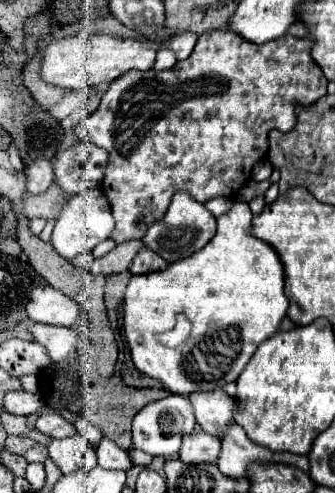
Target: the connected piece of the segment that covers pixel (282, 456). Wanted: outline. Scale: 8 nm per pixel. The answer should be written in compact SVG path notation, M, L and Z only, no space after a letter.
M233 423L229 431L225 431L225 439L221 439L221 455L217 459L217 467L223 475L229 477L243 477L247 475L247 467L253 461L275 461L275 463L285 463L303 471L309 471L309 457L307 455L293 455L293 453L273 453L257 443L253 443L245 431Z

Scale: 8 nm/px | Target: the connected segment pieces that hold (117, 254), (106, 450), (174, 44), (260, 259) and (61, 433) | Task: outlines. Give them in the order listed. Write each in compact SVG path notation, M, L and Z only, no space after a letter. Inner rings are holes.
M127 241L121 245L115 245L113 251L109 251L107 255L99 257L93 261L91 265L91 273L93 275L113 275L119 271L127 271L131 265L131 259L137 255L137 251L143 247L141 241Z
M103 437L97 443L95 453L99 457L99 465L101 467L107 467L107 469L119 469L121 467L121 465L115 465L115 463L121 463L121 461L113 461L113 453L121 453L121 449L117 449L117 445L111 443L107 437Z
M189 31L175 33L175 35L165 39L165 45L177 55L177 59L187 59L191 55L195 43L197 43L197 35L189 33Z
M237 195L233 199L233 207L217 219L217 233L207 247L203 247L201 251L193 253L187 259L171 263L167 269L133 275L125 289L123 331L131 351L131 361L139 373L161 381L171 393L187 397L195 389L219 389L229 381L235 381L249 363L249 359L253 357L259 343L263 343L277 331L281 319L287 313L289 299L283 293L283 265L271 245L249 235L251 217L253 213L249 205L245 201L239 201ZM179 313L183 313L191 323L189 337L177 347L167 347L165 343L159 341L157 335L171 331L175 327L175 317Z
M45 411L45 413L39 415L35 427L37 427L41 433L45 433L45 435L49 435L49 437L59 437L59 439L75 433L75 427L73 427L71 423L67 423L61 415L49 413L49 411Z

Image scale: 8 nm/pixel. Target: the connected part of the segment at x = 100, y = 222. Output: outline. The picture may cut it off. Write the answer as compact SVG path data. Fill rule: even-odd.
M89 189L77 193L63 205L51 233L51 245L61 257L73 259L79 253L93 251L93 247L105 241L111 231L113 231L113 217L109 211L109 199L105 199L105 193L101 189Z

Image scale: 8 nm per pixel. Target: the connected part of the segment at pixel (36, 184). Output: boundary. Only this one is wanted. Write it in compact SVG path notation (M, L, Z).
M37 159L25 167L27 175L27 191L31 195L39 195L47 191L53 183L53 165L47 159Z

